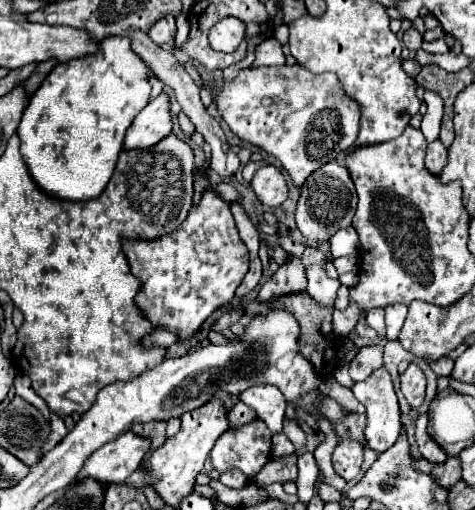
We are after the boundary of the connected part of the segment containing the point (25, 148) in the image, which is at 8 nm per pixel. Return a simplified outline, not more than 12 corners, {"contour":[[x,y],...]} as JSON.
{"contour":[[126,37],[58,63],[16,131],[40,191],[96,199],[170,135]]}

